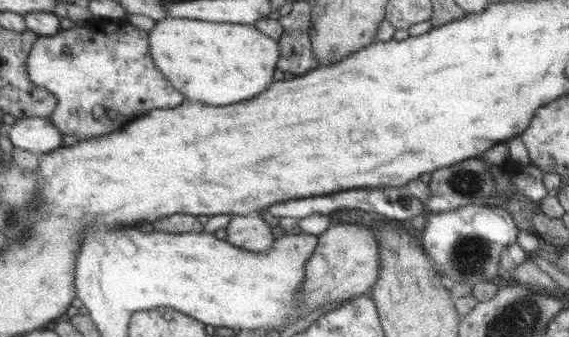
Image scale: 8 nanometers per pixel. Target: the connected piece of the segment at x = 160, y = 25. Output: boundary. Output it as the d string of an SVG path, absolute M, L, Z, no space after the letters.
M166 16L155 21L150 32L156 66L190 100L208 102L208 106L226 106L248 100L274 82L272 76L280 58L280 45L254 25Z

